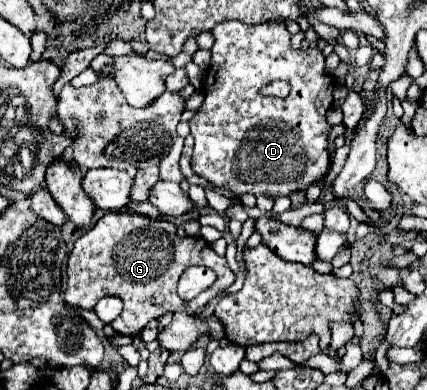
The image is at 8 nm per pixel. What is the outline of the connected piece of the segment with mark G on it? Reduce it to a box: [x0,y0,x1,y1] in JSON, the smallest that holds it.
[65,212,235,336]

